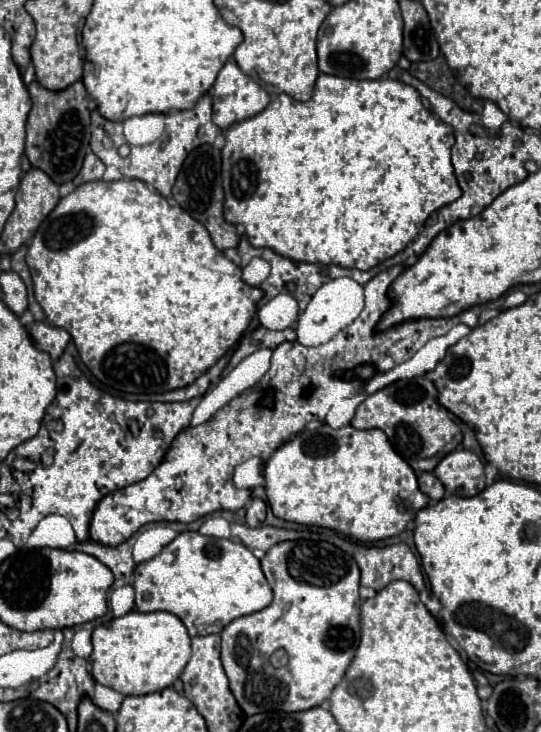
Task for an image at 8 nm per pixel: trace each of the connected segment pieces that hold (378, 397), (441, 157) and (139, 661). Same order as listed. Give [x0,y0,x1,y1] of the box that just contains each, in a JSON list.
[[351,377,461,471],[221,73,461,271],[89,611,191,695]]

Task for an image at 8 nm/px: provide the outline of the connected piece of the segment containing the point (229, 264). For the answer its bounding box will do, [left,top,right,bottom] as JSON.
[27,179,263,393]

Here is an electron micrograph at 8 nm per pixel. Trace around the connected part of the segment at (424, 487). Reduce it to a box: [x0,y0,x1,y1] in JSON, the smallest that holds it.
[419,473,445,501]

